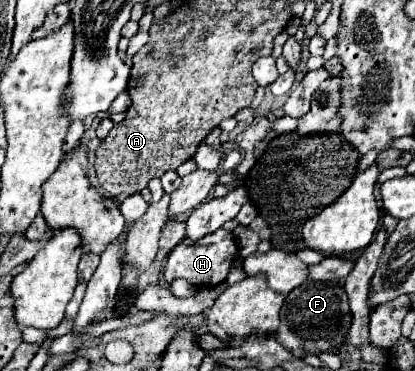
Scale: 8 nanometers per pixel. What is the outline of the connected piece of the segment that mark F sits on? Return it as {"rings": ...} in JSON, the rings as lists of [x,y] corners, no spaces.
{"rings":[[[305,281],[285,297],[277,341],[291,351],[303,351],[303,353],[333,351],[333,347],[345,343],[349,327],[351,327],[351,309],[347,305],[347,293],[343,291],[341,281],[337,283]]]}

